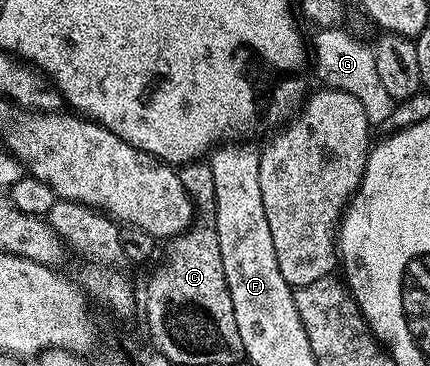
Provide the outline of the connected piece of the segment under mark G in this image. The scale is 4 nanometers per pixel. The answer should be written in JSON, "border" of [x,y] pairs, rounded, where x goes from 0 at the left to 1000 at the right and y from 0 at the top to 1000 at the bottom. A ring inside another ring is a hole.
{"border":[[[772,74],[733,87],[723,104],[723,167],[744,221],[753,235],[828,260],[849,295],[856,331],[867,342],[898,339],[905,314],[919,298],[923,279],[895,240],[895,227],[879,202],[870,137],[840,109],[795,82]]]}

